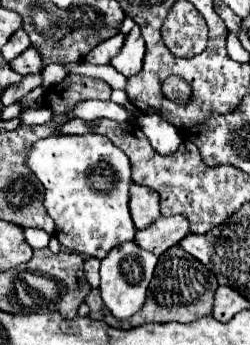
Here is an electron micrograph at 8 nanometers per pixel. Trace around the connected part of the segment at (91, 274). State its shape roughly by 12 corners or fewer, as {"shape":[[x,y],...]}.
{"shape":[[88,257],[84,273],[92,287],[98,287],[100,259]]}

